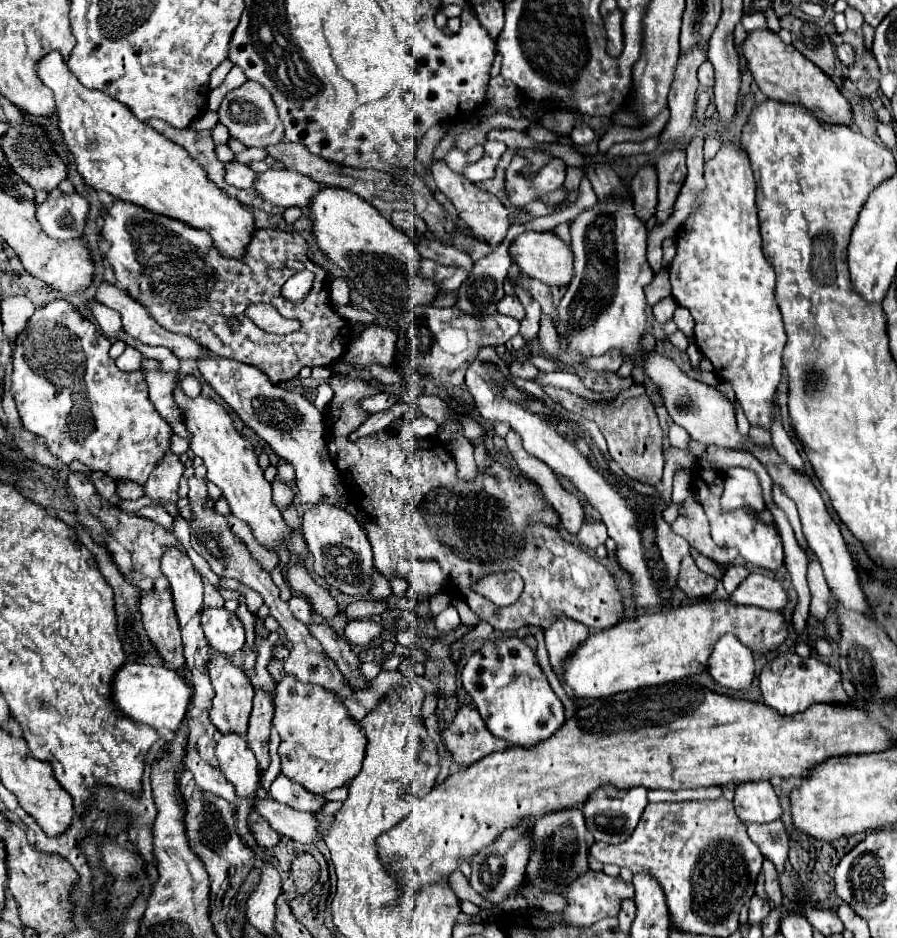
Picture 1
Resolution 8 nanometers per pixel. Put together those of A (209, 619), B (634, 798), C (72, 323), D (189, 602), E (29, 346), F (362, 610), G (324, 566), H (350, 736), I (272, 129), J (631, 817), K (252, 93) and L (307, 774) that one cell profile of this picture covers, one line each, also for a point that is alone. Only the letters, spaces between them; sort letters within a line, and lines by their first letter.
A
B J
C E
D
F
G
H L
I K

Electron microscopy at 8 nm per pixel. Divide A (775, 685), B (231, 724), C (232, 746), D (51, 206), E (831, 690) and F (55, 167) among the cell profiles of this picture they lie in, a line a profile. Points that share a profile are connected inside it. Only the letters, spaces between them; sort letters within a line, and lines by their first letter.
A E
B
C
D
F

